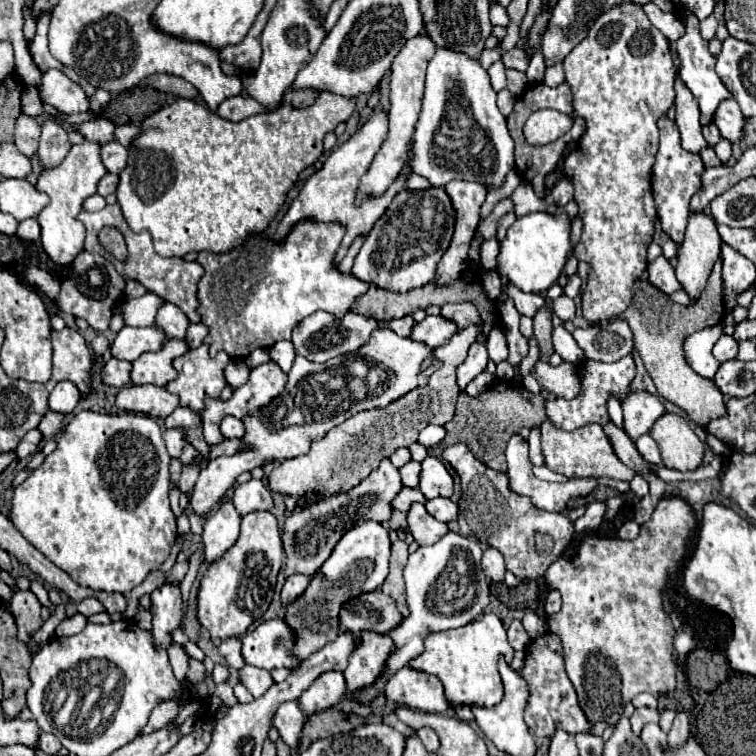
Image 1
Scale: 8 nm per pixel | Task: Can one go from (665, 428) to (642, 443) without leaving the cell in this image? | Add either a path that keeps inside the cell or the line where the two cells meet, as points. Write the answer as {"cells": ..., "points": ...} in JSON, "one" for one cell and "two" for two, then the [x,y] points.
{"cells":"two","points":[[649,434],[652,436],[652,439],[654,439],[654,441],[658,444],[659,452],[662,458],[662,465]]}

